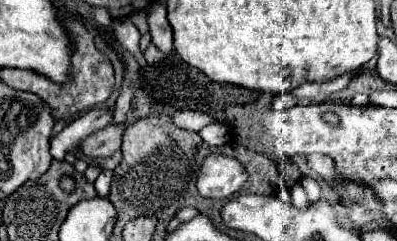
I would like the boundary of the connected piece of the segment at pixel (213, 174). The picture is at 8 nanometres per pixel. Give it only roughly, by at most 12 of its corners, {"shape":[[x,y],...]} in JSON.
{"shape":[[211,154],[197,188],[205,198],[229,198],[247,172],[239,160]]}

